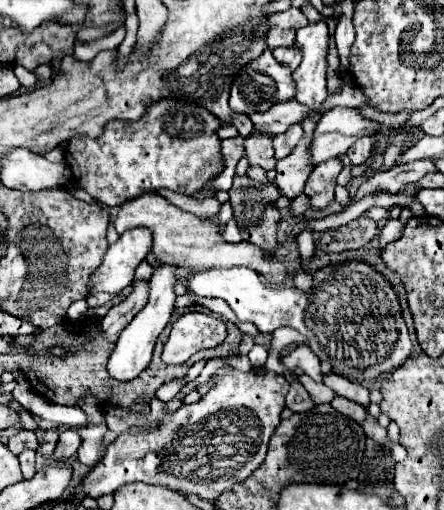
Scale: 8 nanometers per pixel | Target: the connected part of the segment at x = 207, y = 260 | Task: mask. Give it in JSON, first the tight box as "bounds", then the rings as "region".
{"bounds":[113,194,287,284],"region":[[[141,194],[133,200],[127,200],[125,204],[119,206],[117,216],[113,218],[113,226],[117,234],[123,234],[129,228],[145,226],[153,234],[153,248],[151,252],[161,260],[177,260],[177,264],[193,268],[193,270],[209,270],[209,268],[233,268],[233,266],[247,266],[253,268],[257,274],[263,274],[271,284],[281,284],[287,280],[287,268],[273,260],[265,260],[261,256],[261,250],[255,244],[249,242],[239,242],[239,244],[229,244],[221,238],[219,226],[211,220],[199,220],[189,212],[179,210],[171,202],[167,202],[159,194]]]}

